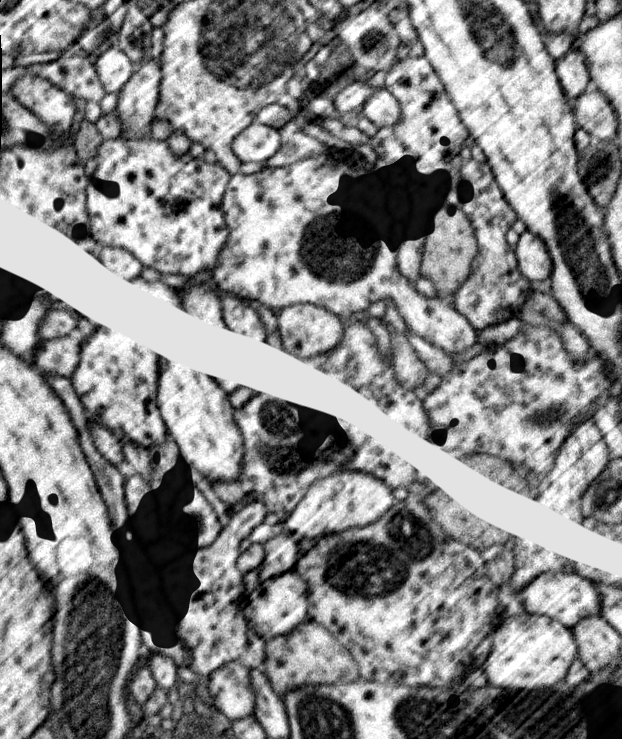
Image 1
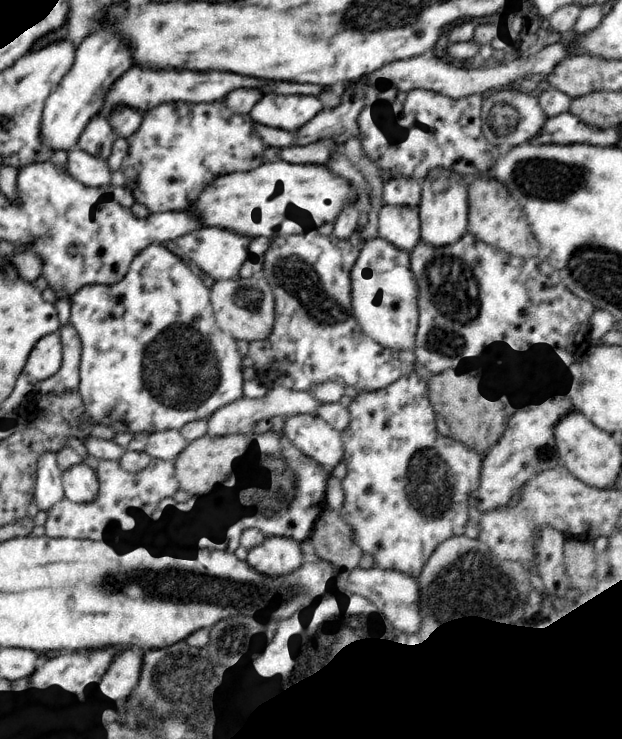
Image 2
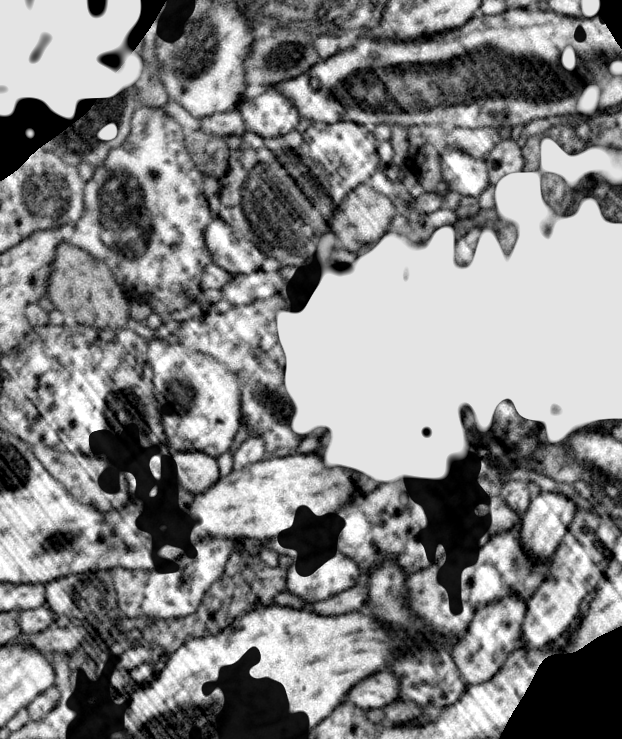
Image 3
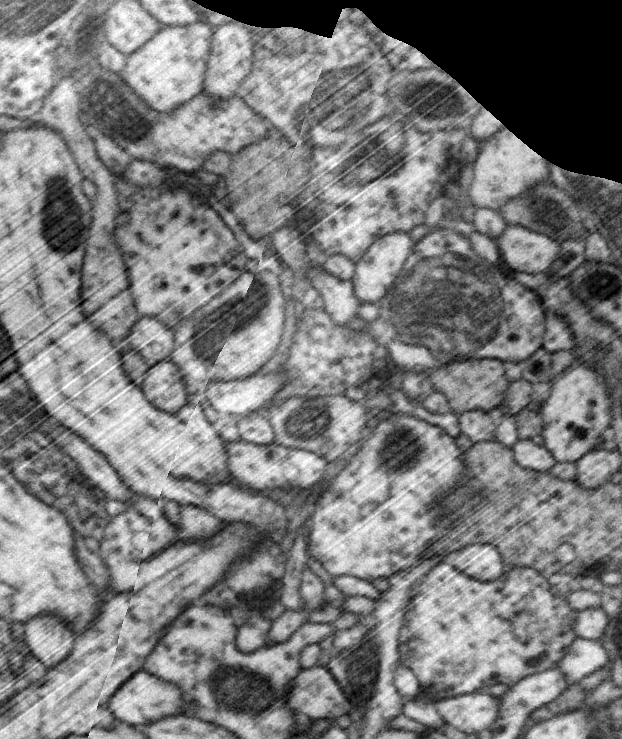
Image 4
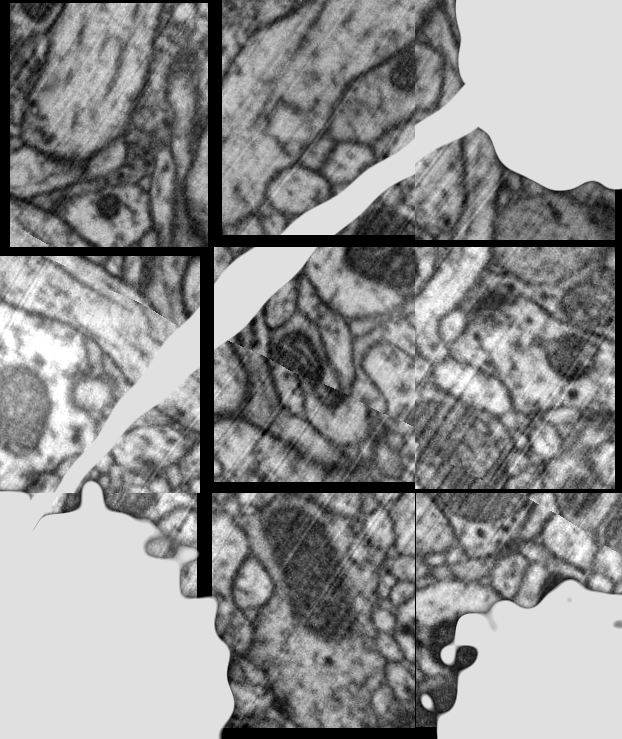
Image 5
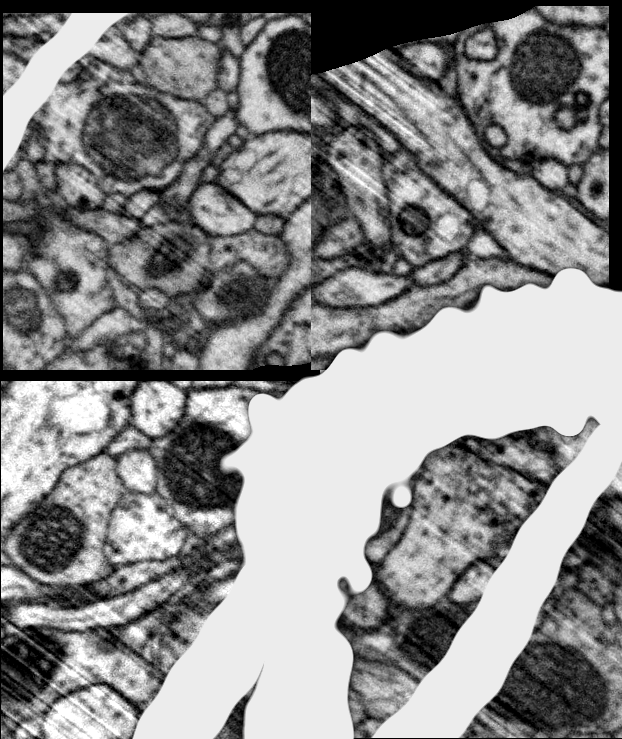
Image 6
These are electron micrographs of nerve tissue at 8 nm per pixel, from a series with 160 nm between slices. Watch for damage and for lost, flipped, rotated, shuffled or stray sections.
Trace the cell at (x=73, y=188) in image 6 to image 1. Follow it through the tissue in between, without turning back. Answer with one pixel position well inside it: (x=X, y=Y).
(x=316, y=230)

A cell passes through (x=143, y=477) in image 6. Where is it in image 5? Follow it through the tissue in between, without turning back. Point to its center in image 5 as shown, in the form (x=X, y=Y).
(x=347, y=160)

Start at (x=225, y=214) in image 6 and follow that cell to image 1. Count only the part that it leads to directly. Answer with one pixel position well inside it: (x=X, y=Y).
(x=534, y=260)

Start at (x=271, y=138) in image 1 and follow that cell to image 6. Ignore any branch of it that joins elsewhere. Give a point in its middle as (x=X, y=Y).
(x=476, y=584)

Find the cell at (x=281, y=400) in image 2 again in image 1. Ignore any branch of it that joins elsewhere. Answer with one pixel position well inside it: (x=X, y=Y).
(x=426, y=142)

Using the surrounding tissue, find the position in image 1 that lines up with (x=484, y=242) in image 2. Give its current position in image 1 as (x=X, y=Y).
(x=335, y=624)

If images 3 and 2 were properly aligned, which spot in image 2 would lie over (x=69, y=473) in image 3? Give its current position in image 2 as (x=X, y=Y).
(x=517, y=240)

